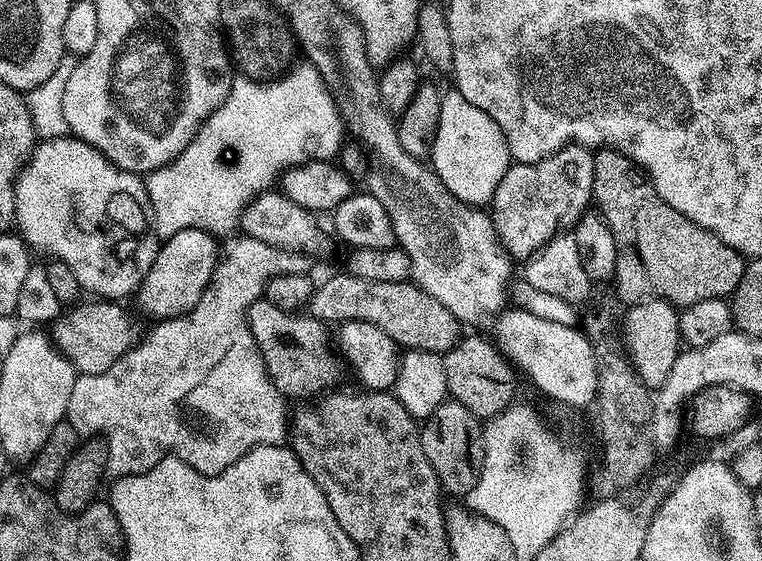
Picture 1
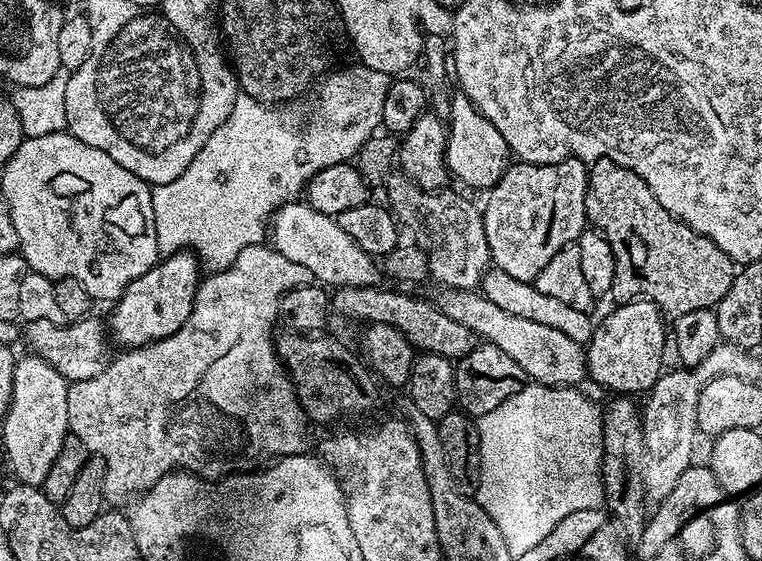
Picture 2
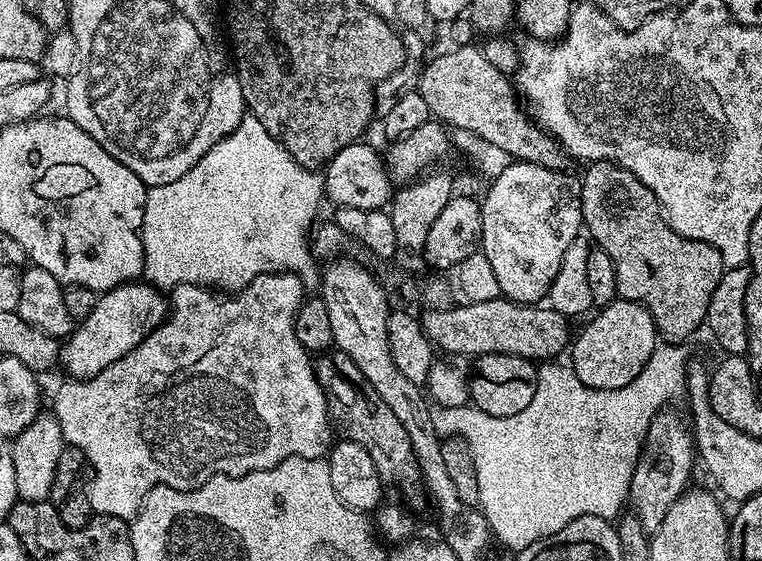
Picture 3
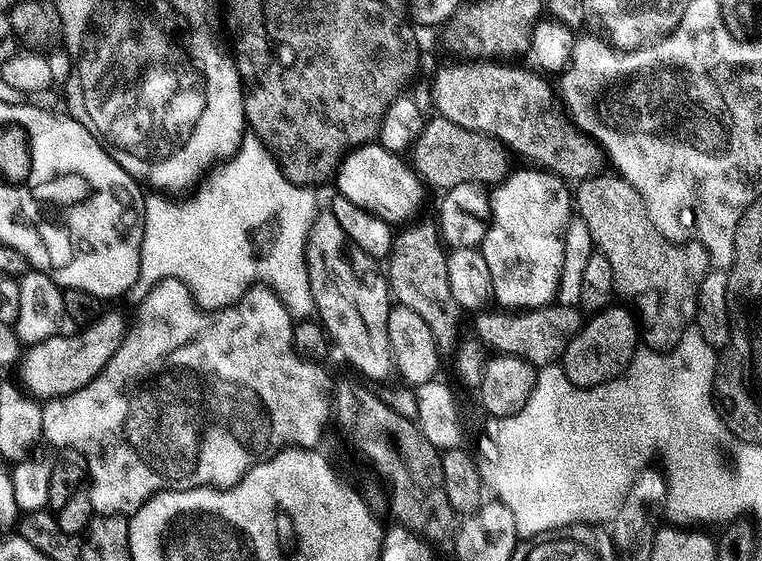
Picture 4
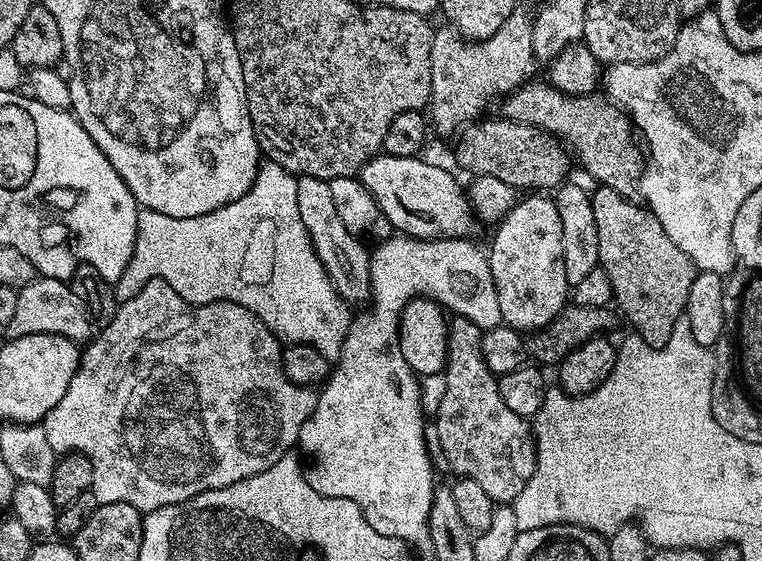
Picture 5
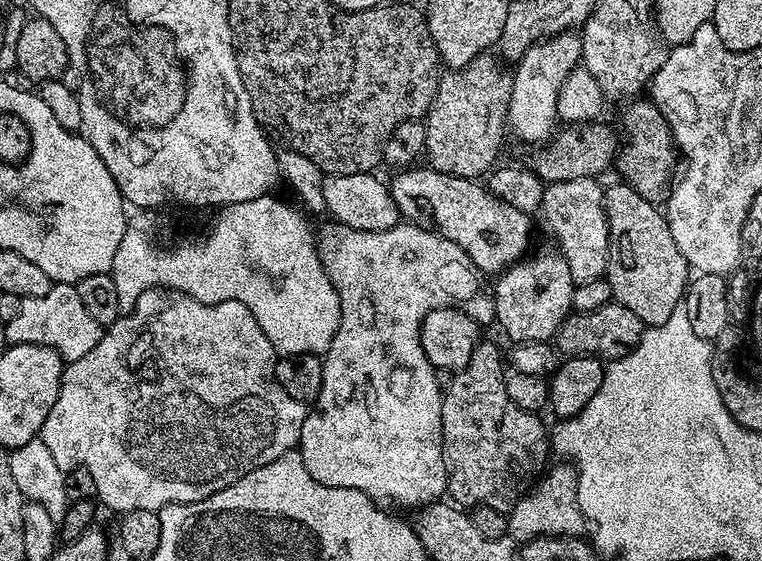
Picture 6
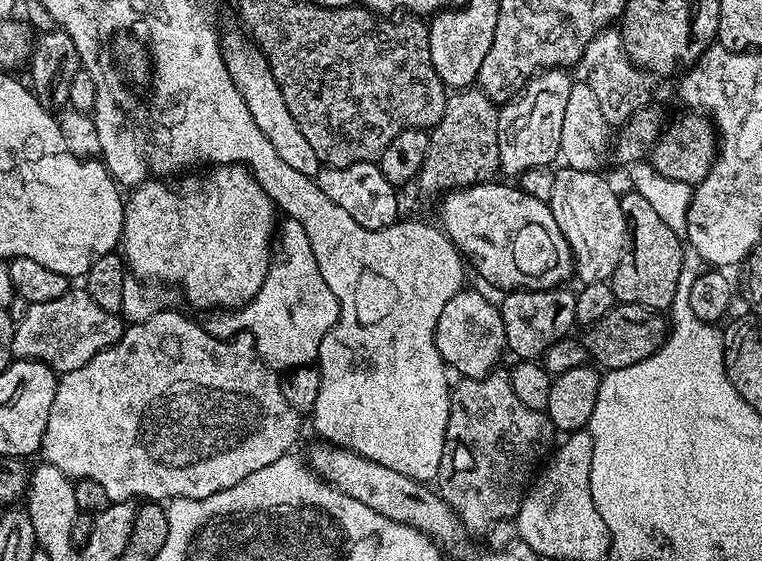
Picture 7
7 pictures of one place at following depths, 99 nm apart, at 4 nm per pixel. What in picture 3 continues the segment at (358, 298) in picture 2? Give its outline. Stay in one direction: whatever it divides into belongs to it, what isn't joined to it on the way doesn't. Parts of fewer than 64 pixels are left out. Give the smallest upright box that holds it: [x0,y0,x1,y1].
[419,298,570,362]

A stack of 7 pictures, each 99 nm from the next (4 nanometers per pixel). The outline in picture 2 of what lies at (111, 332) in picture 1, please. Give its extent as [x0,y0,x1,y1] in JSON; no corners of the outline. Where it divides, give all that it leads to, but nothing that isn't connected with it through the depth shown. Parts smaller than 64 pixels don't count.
[24,318,110,381]

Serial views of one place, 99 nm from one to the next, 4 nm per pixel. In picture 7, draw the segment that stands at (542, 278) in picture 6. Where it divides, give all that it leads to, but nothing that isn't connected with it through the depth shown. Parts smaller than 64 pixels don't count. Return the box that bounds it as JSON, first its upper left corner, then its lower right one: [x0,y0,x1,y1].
[498,287,577,360]

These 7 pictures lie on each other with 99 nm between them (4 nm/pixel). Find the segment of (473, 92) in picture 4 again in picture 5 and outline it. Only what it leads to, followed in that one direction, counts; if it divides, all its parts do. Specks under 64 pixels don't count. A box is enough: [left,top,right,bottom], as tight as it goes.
[503,79,646,197]

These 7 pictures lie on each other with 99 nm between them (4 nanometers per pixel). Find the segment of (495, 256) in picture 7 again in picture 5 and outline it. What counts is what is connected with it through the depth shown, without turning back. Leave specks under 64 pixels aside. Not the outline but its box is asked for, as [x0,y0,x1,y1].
[358,154,478,240]

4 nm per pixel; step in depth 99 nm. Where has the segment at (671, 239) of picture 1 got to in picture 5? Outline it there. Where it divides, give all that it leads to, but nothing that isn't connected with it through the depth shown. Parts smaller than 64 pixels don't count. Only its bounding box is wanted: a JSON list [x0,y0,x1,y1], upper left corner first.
[591,186,698,346]

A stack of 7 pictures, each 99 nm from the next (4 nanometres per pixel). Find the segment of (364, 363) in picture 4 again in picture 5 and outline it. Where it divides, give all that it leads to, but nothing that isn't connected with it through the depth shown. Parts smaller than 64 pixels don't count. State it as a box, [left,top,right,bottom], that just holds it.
[296,176,372,305]

